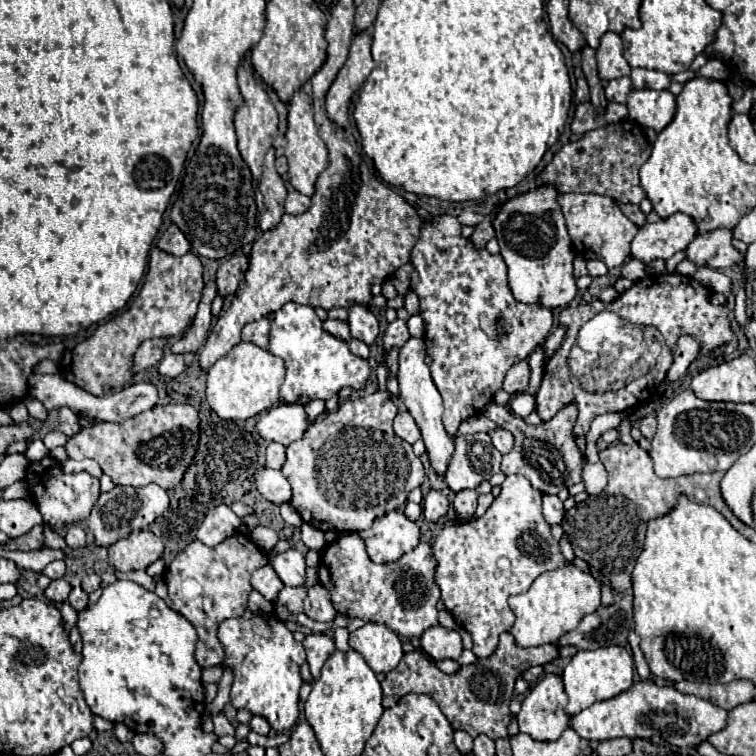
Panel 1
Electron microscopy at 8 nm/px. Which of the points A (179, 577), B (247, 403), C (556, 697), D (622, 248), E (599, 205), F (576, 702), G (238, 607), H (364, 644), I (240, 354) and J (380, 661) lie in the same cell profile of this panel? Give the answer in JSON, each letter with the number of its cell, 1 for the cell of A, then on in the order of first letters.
{"A":1,"B":2,"C":3,"D":4,"E":4,"F":5,"G":1,"H":6,"I":2,"J":6}

